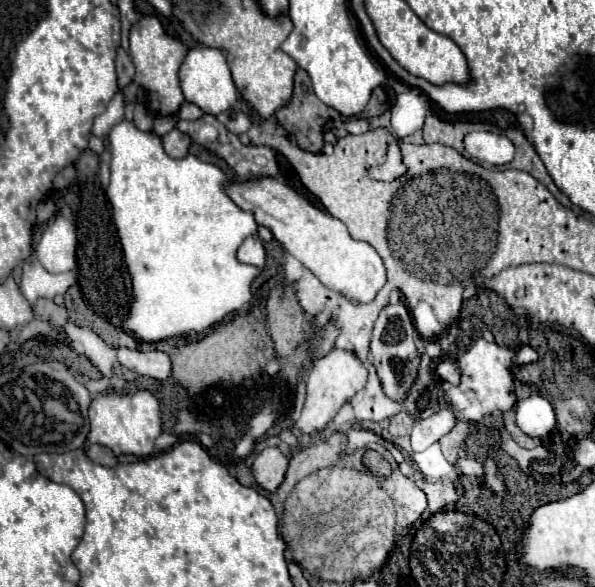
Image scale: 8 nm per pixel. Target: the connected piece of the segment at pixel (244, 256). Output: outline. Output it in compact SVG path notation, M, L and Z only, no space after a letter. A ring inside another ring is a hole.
M250 236L238 248L236 258L238 258L238 262L244 262L244 264L250 264L250 266L256 266L256 268L264 268L264 262L266 262L264 244L256 236Z

